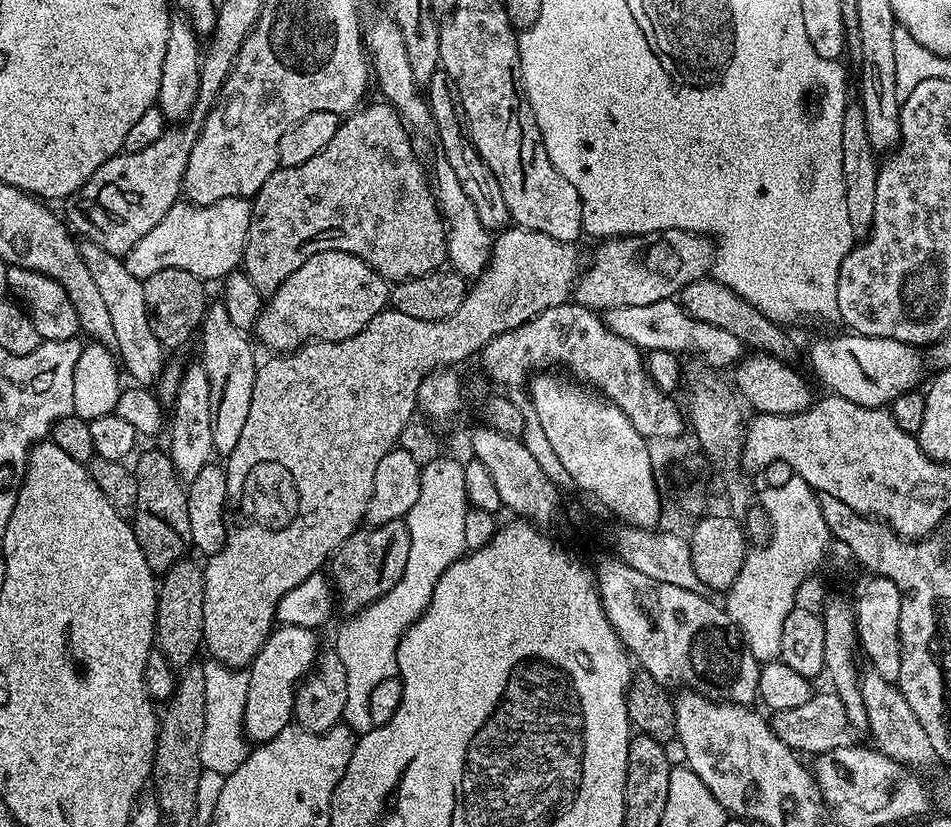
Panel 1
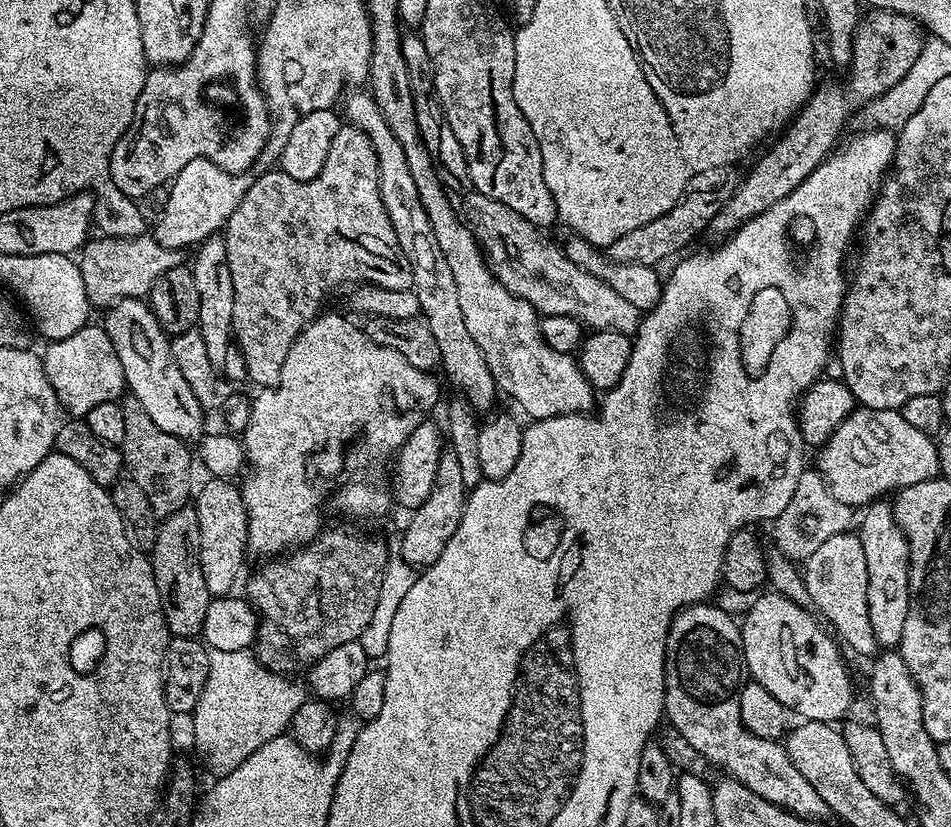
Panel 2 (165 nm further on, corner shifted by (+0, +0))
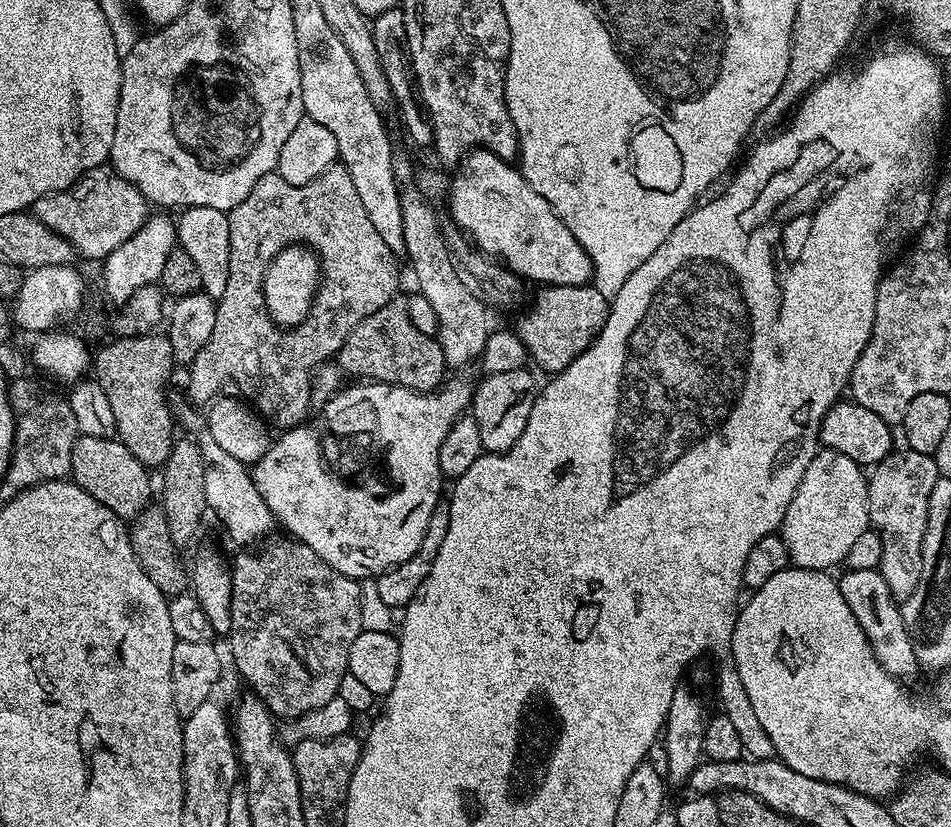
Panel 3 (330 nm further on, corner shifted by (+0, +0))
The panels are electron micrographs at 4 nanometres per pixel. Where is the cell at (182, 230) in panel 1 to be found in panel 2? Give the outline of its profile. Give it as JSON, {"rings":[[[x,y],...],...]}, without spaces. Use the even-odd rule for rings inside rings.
{"rings":[[[143,234],[130,238],[98,236],[89,239],[78,254],[77,264],[86,287],[89,303],[93,306],[109,307],[126,297],[147,297],[156,279],[168,269],[181,265],[181,253],[158,243],[153,235]]]}

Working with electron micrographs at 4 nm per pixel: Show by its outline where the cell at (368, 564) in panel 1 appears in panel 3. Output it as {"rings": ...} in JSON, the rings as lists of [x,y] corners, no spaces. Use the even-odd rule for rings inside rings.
{"rings":[[[283,538],[276,540],[273,544],[268,544],[260,553],[255,556],[252,550],[244,550],[236,561],[231,561],[230,571],[232,574],[232,601],[230,602],[230,630],[226,637],[227,643],[232,643],[232,660],[236,663],[236,668],[240,671],[240,676],[249,684],[251,691],[268,708],[273,717],[285,716],[285,721],[291,722],[297,716],[304,716],[307,712],[318,710],[326,706],[339,693],[342,678],[349,675],[348,659],[351,654],[351,643],[359,636],[362,629],[362,606],[360,605],[361,581],[351,580],[348,576],[343,576],[335,572],[322,558],[310,550],[310,546],[301,544],[295,538]]]}

